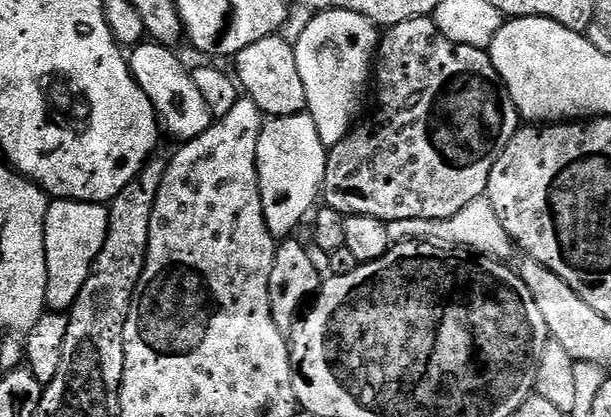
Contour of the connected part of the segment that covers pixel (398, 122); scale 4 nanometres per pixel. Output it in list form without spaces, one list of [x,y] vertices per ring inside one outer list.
[[[425,16],[413,18],[409,22],[397,22],[397,26],[386,29],[382,33],[379,41],[377,59],[373,64],[373,88],[374,84],[375,96],[379,99],[375,113],[363,125],[360,123],[358,126],[352,127],[346,138],[337,142],[337,146],[333,146],[328,151],[321,193],[322,203],[326,207],[343,213],[344,217],[368,216],[385,221],[412,220],[413,218],[448,220],[453,218],[453,214],[465,210],[465,206],[469,206],[469,202],[473,202],[478,196],[486,193],[489,174],[493,174],[493,166],[497,166],[497,158],[501,158],[505,146],[509,146],[509,142],[521,127],[521,117],[517,106],[513,102],[501,74],[497,74],[497,70],[493,66],[490,51],[449,42],[437,30],[434,19]]]

